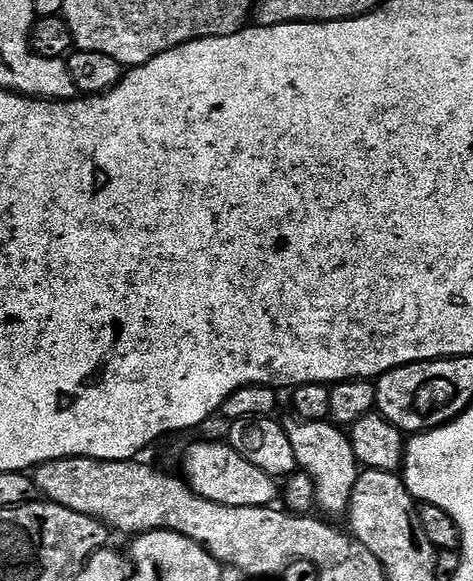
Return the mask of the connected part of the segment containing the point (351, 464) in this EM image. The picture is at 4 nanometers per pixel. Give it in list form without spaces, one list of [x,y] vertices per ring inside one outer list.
[[[297,419],[294,422],[293,426],[288,426],[287,432],[291,439],[291,447],[295,447],[298,470],[306,473],[315,483],[317,509],[322,514],[344,514],[351,503],[351,495],[355,491],[355,483],[359,476],[357,456],[351,447],[346,430],[329,421]]]

